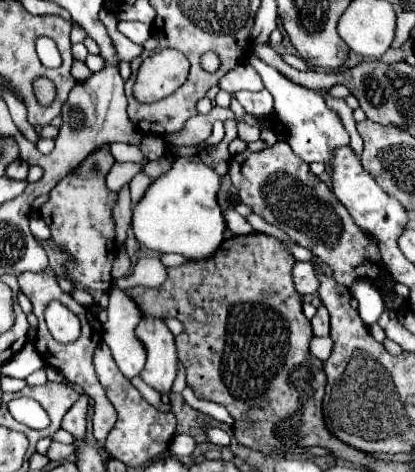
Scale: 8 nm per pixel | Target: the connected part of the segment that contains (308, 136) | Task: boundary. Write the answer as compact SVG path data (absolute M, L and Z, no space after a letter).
M253 54L249 56L247 62L259 72L259 76L265 82L265 88L271 92L271 96L275 100L275 104L273 104L273 108L275 108L275 120L279 120L279 124L287 126L287 130L291 134L287 142L293 148L293 152L303 162L321 162L329 170L335 150L339 150L343 146L349 146L349 134L343 128L343 124L337 118L337 114L327 108L327 104L325 104L325 100L323 100L323 96L319 92L307 90L307 88L303 88L303 86L287 80L275 68L271 68L265 62L257 60Z

